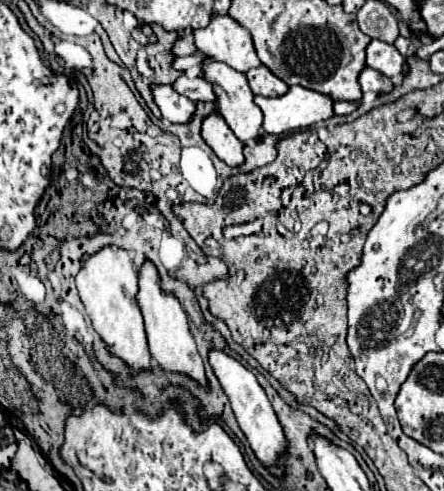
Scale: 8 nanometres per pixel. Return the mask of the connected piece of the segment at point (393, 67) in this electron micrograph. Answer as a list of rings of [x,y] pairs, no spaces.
[[[371,41],[367,47],[367,65],[385,77],[393,79],[407,73],[407,59],[385,41]]]

